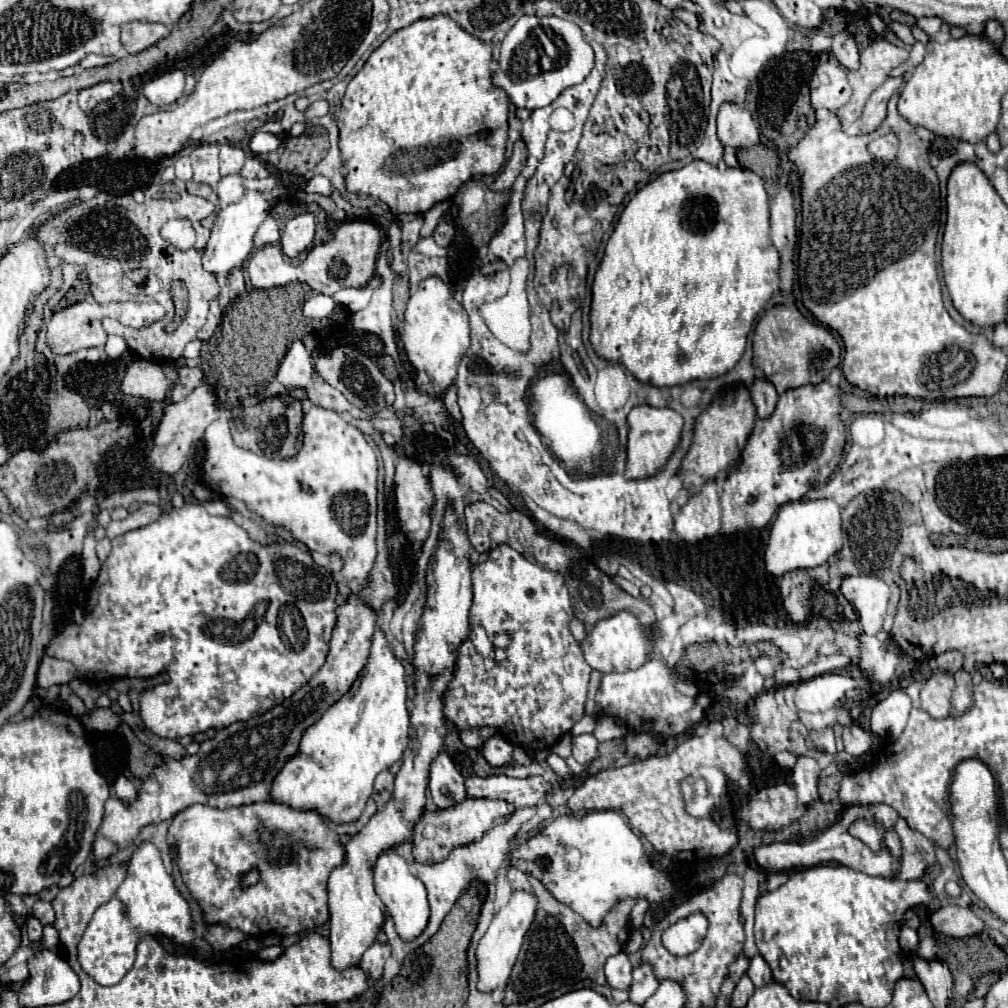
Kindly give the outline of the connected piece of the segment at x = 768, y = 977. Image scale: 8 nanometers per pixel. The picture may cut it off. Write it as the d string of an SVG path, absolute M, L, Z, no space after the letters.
M756 955L752 961L750 961L750 967L748 967L748 977L752 979L754 987L764 987L766 983L772 983L772 971L768 967L768 963Z

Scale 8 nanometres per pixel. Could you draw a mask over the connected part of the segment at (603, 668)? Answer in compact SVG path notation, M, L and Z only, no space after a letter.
M620 611L614 617L602 619L592 627L592 633L588 629L588 635L584 639L584 643L580 645L584 651L584 659L586 663L600 671L600 673L612 673L612 671L630 671L630 669L638 669L642 663L646 663L646 659L652 653L652 631L648 627L644 627L634 615L630 615L628 611Z

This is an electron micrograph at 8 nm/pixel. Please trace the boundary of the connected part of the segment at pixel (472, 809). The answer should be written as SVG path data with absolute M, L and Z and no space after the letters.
M468 797L462 803L446 809L446 811L442 811L442 809L438 809L434 813L426 811L424 817L414 825L414 837L412 837L414 859L420 863L444 861L456 845L478 841L488 829L504 823L514 811L516 811L516 807L512 803L506 803L502 799L490 799L490 797L478 797L478 799Z

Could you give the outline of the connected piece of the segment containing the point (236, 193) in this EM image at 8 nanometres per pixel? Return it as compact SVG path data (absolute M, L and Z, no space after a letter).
M228 175L228 177L220 179L220 183L216 187L216 195L220 199L220 205L230 205L230 203L236 203L238 199L242 199L244 191L248 191L248 189L262 191L260 185L262 183L258 179L248 181L242 175Z

